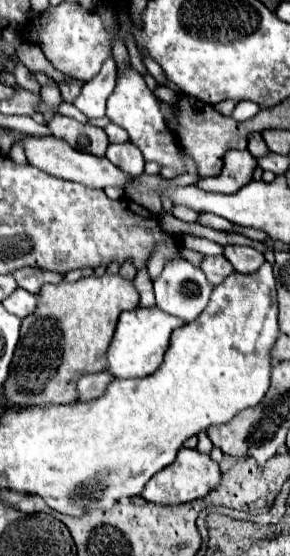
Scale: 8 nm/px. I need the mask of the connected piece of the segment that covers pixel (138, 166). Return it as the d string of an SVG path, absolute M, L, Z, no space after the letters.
M130 141L118 143L118 145L110 143L108 149L106 149L106 157L118 169L122 169L122 171L126 171L126 173L130 173L134 177L142 175L142 171L144 171L144 157L142 157L140 149L134 143L130 143Z

